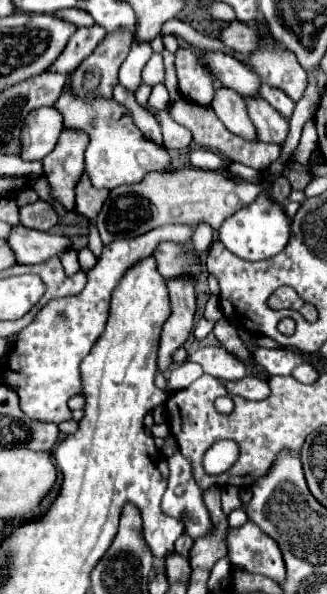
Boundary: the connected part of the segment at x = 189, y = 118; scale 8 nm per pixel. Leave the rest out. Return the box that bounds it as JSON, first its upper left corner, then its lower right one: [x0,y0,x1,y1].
[170,98,282,172]

